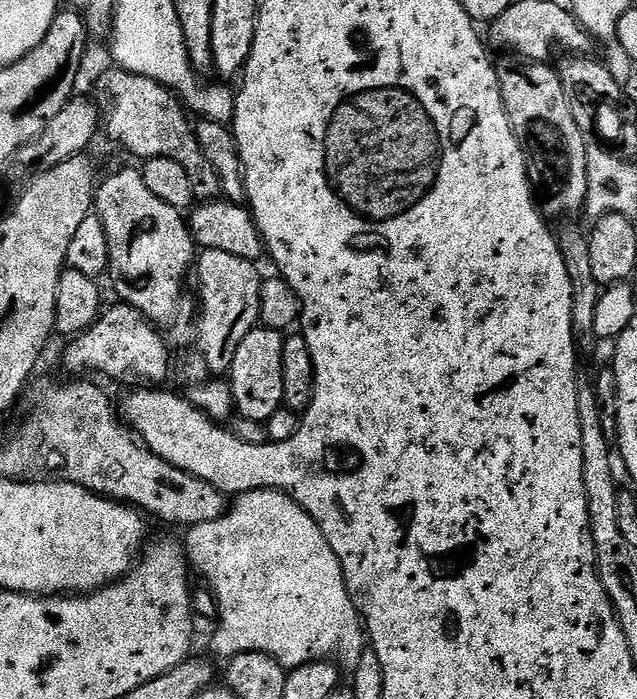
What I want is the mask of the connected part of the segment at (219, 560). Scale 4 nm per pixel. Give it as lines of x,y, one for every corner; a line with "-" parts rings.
259,488
253,492
242,492
231,501
230,507
214,522
202,522
191,525
187,529
188,537
182,540
182,547
186,553
186,559
193,569
196,568
208,579
210,590
216,597
218,609
218,621
220,625
216,628
216,637
212,640
212,648
216,652
228,652
235,654
240,652
265,652
272,656
284,669
291,670
303,664
312,664
316,660
335,658
345,669
351,670
362,658
366,651
366,633
359,612
352,604
350,594
346,590
346,582
342,574
340,560
334,554
330,542
322,534
318,522
310,518
310,514
298,502
294,502
288,495
275,488

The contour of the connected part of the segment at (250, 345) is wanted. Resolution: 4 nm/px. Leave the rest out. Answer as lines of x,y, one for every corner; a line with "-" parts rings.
257,326
242,338
234,350
234,362
226,373
232,385
232,402
235,411
244,420
263,425
279,408
285,407
283,396
283,348
285,333
278,329

